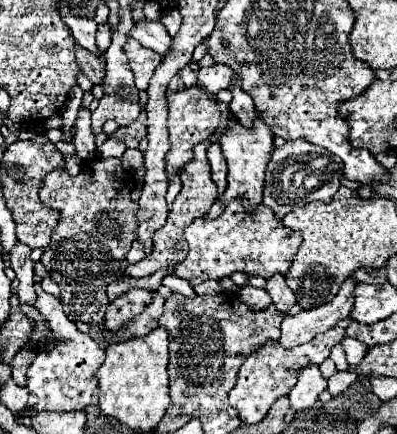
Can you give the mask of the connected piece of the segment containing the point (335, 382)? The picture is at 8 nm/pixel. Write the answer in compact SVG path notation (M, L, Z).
M337 371L333 377L329 377L329 381L327 381L327 391L331 393L331 395L339 395L339 393L343 393L353 381L357 381L357 373L351 373L351 371Z

